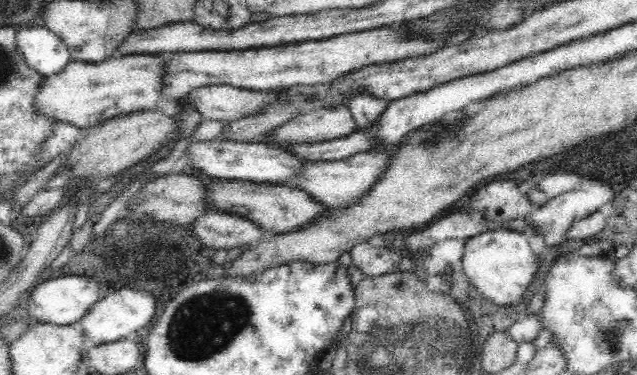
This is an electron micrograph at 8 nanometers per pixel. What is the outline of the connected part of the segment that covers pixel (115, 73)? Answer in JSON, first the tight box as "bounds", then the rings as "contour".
{"bounds":[34,54,168,129],"contour":[[[131,54],[118,58],[107,58],[98,64],[81,61],[69,62],[61,73],[46,77],[35,94],[34,107],[39,115],[46,115],[72,124],[77,128],[94,129],[101,123],[114,119],[122,114],[149,111],[155,108],[156,101],[162,95],[162,77],[166,70],[168,54]]]}

